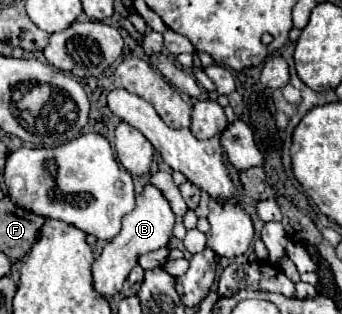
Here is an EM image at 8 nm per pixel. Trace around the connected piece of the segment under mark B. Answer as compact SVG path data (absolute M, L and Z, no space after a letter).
M146 184L142 188L142 192L136 194L136 208L130 214L124 216L120 234L116 238L112 238L104 246L102 254L94 260L92 274L94 274L94 286L96 286L96 290L104 298L112 298L116 292L120 292L122 284L124 284L124 280L128 276L128 272L138 264L138 258L142 254L168 246L168 242L172 238L174 220L176 220L176 216L172 212L168 200L162 196L162 192L156 186Z

